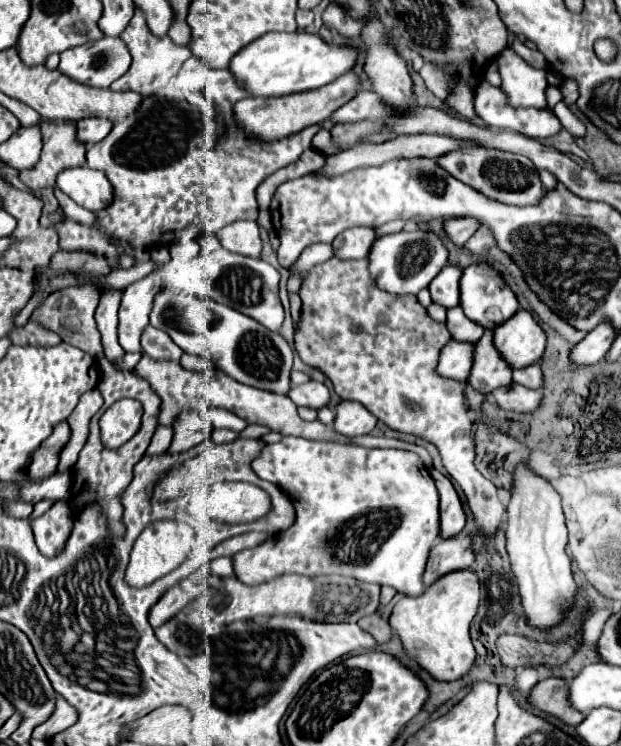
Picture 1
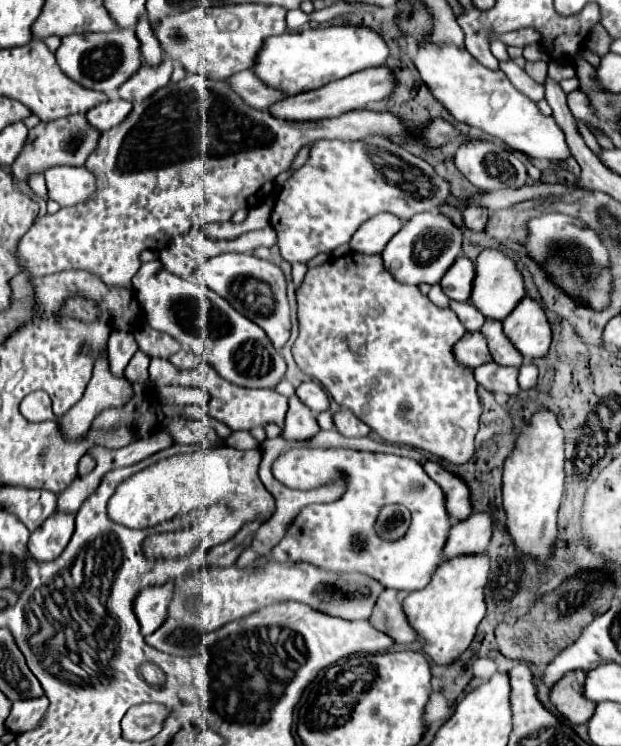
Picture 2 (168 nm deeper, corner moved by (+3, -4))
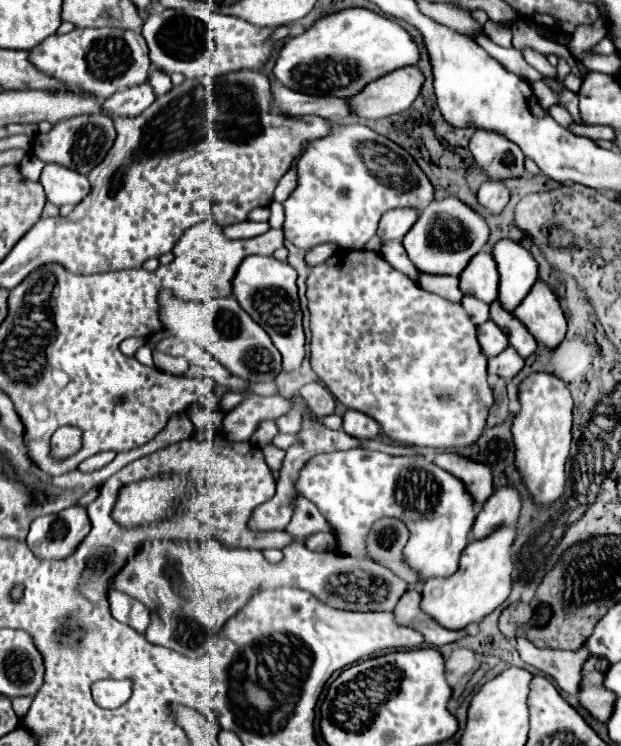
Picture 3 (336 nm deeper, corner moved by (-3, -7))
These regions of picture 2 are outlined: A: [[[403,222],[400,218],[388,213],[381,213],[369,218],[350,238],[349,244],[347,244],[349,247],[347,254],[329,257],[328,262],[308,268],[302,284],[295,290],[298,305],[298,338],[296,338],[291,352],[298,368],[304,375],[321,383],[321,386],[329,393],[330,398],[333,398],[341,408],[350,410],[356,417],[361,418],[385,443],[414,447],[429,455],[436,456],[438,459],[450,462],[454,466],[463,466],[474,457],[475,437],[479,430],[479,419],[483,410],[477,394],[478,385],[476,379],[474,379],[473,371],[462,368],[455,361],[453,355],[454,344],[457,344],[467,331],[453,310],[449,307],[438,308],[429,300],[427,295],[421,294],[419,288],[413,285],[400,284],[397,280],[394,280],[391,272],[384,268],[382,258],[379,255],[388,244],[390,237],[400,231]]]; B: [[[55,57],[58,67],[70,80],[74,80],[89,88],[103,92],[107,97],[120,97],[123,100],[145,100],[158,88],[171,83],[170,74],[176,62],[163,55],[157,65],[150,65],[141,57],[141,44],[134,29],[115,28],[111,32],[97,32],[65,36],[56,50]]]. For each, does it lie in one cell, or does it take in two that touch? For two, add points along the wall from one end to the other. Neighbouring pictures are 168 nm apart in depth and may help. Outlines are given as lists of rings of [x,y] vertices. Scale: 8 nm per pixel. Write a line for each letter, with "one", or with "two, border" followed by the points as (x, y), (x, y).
A: two, border (349, 251), (353, 250), (366, 254), (376, 253), (378, 255)
B: two, border (142, 60), (137, 70), (116, 90), (116, 95)

